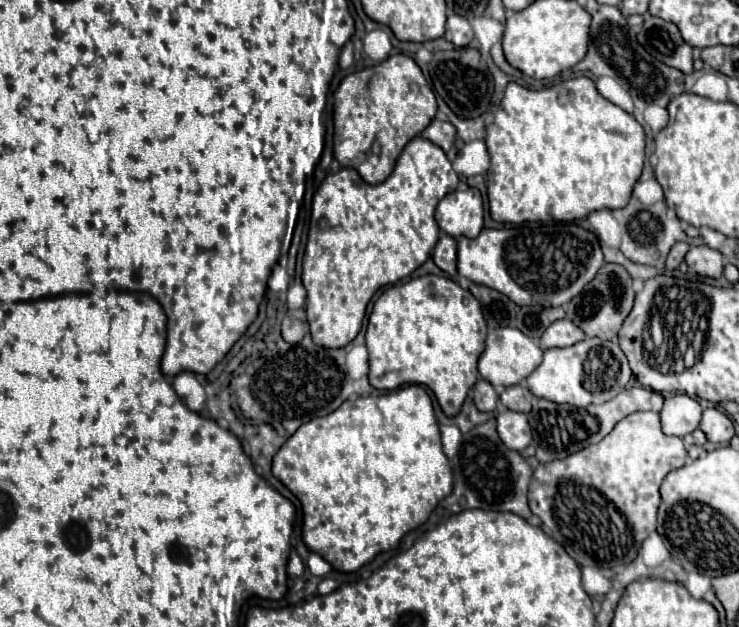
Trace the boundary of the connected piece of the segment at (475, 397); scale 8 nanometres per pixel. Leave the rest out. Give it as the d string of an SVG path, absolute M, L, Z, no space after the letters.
M478 379L476 385L472 387L470 391L470 397L476 405L478 411L486 413L486 411L494 411L496 409L496 403L498 403L498 391L484 379Z

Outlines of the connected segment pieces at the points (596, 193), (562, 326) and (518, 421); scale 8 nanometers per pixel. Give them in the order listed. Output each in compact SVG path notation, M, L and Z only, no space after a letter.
M588 77L562 81L560 85L530 91L508 83L504 99L496 109L494 123L486 127L486 147L492 159L486 175L490 217L500 223L524 221L576 221L600 209L622 209L628 205L634 183L644 167L644 129L626 111L606 101Z
M560 319L556 323L552 323L544 335L540 337L538 345L540 349L552 349L552 347L570 347L578 341L582 341L586 335L584 331L580 331L570 319Z
M502 411L496 421L498 421L498 435L508 449L522 453L530 445L532 435L524 413Z

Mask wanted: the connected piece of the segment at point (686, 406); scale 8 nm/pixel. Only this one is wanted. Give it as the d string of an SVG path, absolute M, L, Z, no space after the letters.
M668 395L664 399L664 407L660 411L660 423L662 431L666 435L684 437L692 433L700 423L702 409L698 401L694 401L688 395Z

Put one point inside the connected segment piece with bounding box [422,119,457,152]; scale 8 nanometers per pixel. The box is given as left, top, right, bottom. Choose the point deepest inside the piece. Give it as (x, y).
(435, 131)

